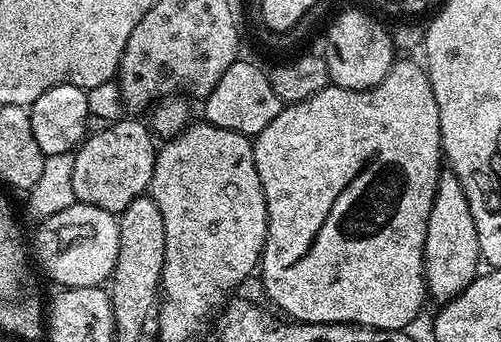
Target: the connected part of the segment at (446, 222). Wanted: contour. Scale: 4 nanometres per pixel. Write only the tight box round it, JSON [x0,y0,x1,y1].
[425,170,482,302]

